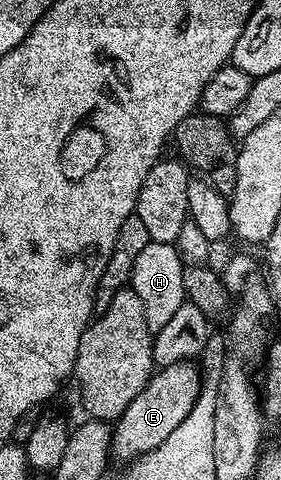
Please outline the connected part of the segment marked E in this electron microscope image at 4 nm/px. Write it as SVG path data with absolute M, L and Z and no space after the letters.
M187 361L158 367L150 376L144 389L136 393L132 405L128 405L128 409L124 409L122 416L113 424L112 455L115 460L118 458L133 461L139 455L148 454L174 432L176 425L180 425L180 421L188 417L188 413L192 413L192 405L196 405L198 394L204 386L203 376L198 376L194 365L193 362Z

